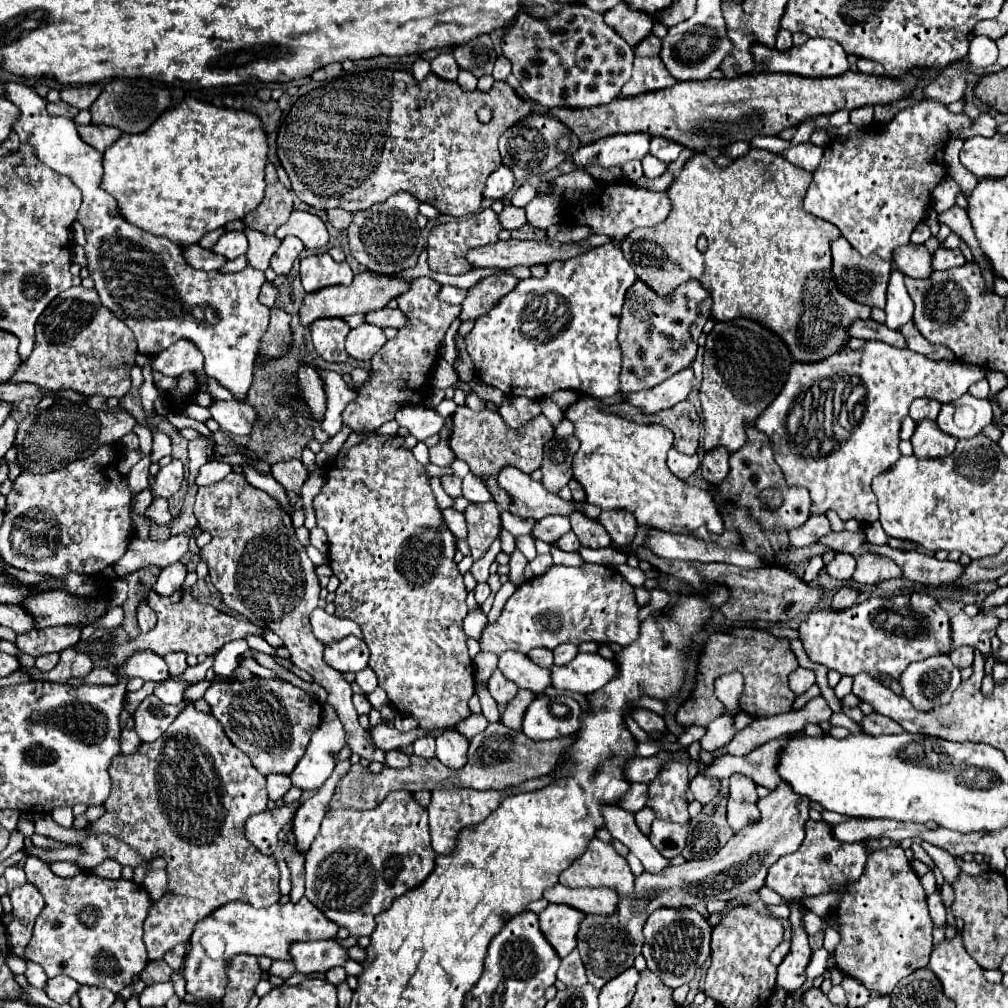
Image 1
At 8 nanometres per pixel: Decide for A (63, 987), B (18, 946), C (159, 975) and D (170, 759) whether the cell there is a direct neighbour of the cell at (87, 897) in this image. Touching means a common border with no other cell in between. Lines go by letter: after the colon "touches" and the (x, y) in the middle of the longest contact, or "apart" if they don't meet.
A: touches (66, 975)
B: touches (28, 943)
C: touches (143, 969)
D: touches (143, 931)

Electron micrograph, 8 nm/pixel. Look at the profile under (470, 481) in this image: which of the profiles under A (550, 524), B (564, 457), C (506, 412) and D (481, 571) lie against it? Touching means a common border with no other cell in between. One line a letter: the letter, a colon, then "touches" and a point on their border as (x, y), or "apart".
A: apart
B: apart
C: apart
D: apart

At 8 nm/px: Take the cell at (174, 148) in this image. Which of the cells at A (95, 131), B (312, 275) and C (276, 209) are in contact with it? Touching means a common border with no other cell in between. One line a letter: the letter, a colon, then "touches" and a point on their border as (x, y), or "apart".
A: touches (111, 143)
B: apart
C: touches (258, 204)

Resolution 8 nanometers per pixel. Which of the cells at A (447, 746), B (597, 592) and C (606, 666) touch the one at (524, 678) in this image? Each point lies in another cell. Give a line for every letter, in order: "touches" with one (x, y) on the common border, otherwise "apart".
A: apart
B: touches (514, 650)
C: touches (551, 676)

